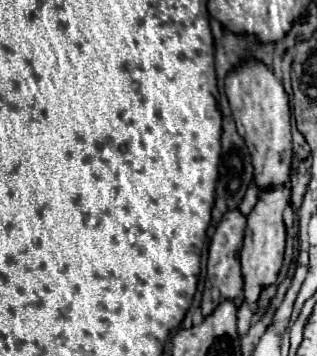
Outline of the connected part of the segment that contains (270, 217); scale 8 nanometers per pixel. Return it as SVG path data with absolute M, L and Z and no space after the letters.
M274 189L268 193L258 195L258 203L248 215L248 227L244 233L244 245L240 251L240 265L242 265L242 277L244 277L244 297L252 305L252 309L258 309L260 293L276 283L276 277L280 273L282 261L284 261L284 239L286 239L286 227L284 227L284 207L290 201L290 189Z

